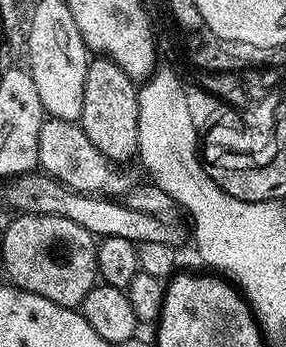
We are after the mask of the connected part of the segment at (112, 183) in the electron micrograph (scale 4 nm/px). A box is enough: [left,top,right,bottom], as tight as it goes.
[37,117,130,196]

